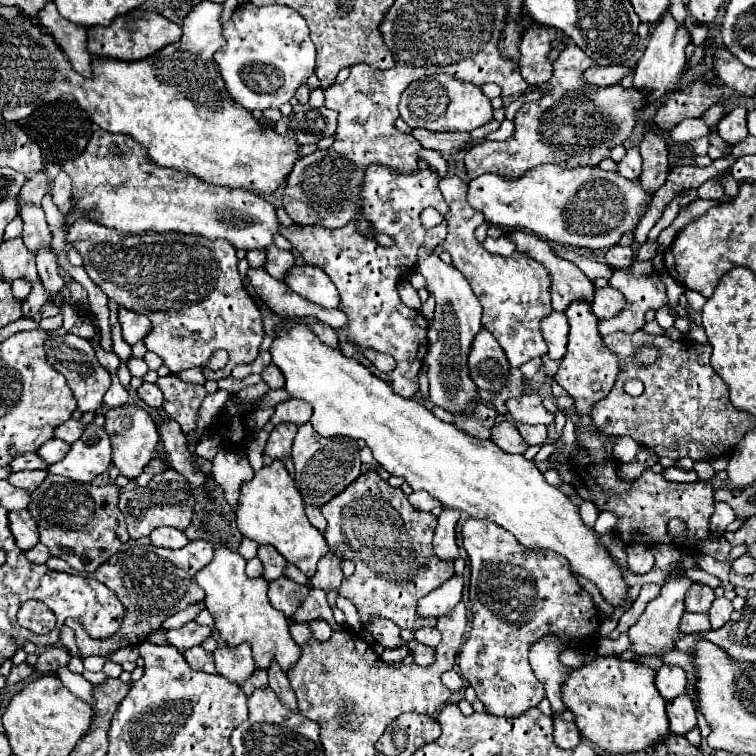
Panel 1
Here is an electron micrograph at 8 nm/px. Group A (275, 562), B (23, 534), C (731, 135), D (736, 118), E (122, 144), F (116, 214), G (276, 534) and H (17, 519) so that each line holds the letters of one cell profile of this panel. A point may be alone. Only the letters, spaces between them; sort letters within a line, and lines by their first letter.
A
B H
C D
E F
G

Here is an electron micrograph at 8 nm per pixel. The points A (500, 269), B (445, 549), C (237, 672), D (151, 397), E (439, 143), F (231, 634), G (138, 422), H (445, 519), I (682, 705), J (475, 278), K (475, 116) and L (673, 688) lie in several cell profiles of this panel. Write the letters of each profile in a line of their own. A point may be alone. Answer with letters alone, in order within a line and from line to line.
A J
B H
C
D
E
F
G
I
K
L

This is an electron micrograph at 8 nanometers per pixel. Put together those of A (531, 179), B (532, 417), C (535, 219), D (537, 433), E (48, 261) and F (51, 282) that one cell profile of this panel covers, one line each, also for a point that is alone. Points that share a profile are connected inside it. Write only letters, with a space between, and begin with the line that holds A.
A C
B
D
E F

